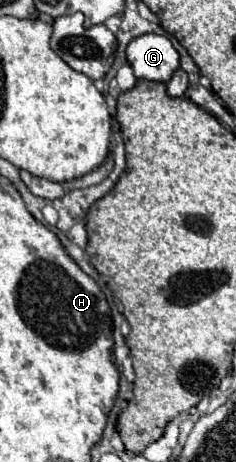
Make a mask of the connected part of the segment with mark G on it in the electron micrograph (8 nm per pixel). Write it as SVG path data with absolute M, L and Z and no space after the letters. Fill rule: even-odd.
M141 35L127 47L127 59L139 79L167 83L179 67L179 53L165 35Z

